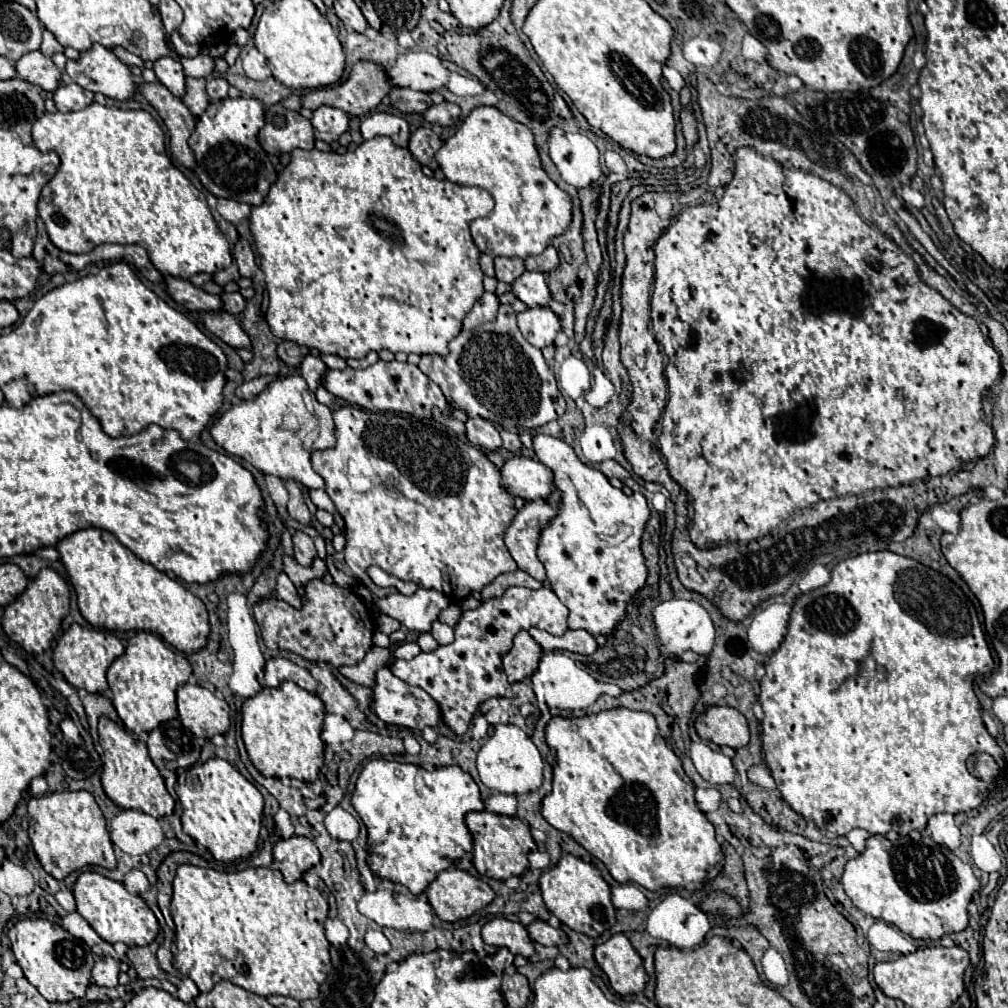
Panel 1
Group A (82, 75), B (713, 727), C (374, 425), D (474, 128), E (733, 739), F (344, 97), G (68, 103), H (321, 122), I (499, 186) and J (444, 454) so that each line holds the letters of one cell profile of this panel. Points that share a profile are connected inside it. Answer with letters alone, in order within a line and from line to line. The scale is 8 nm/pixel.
A
B E
C J
D I
F
G
H

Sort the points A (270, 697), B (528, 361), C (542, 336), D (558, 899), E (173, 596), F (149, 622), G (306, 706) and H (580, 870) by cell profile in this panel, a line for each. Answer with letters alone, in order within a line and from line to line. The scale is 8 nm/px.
A G
B
C
D H
E F

